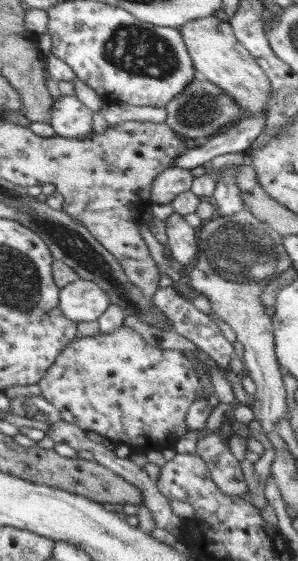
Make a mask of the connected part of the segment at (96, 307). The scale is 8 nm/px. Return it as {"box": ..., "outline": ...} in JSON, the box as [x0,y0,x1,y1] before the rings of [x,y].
{"box":[58,278,109,322],"outline":[[[79,278],[60,288],[58,311],[69,322],[96,321],[109,306],[107,295],[93,281]]]}

